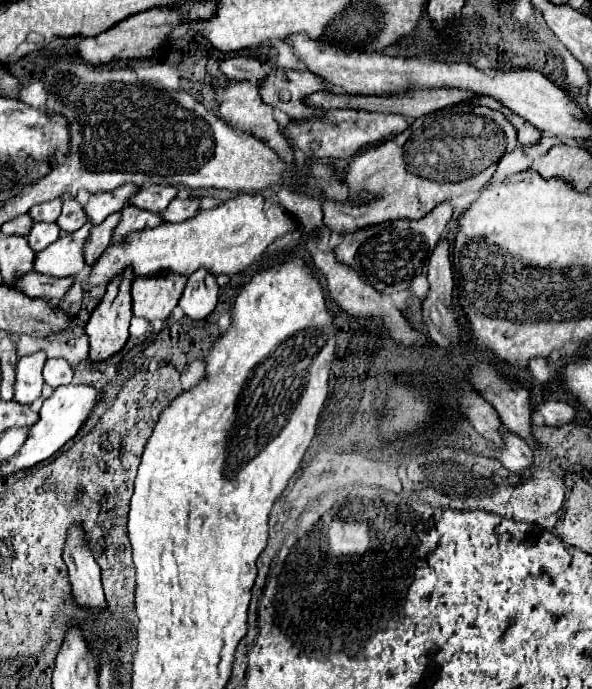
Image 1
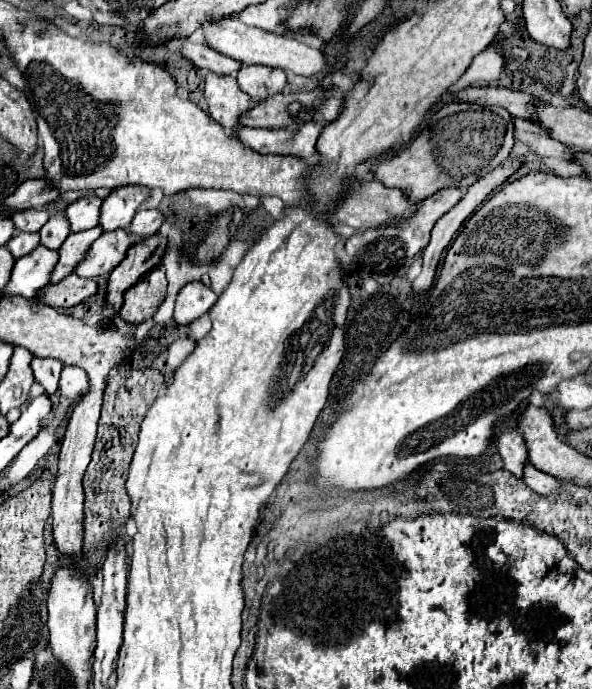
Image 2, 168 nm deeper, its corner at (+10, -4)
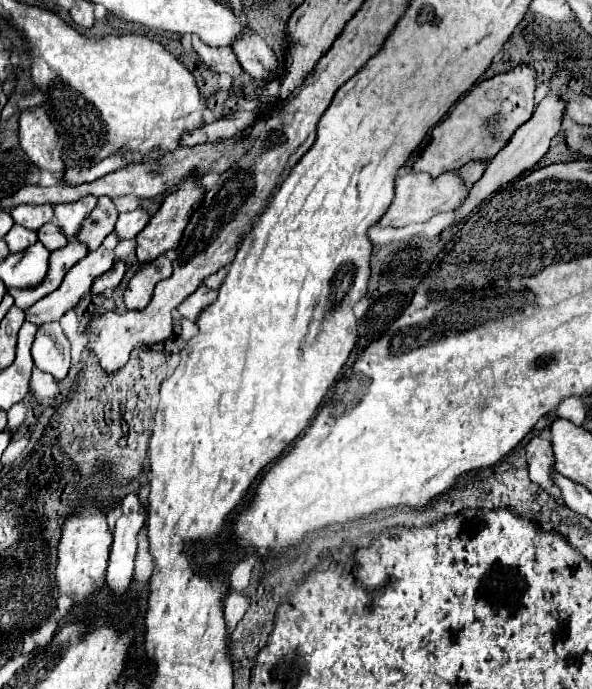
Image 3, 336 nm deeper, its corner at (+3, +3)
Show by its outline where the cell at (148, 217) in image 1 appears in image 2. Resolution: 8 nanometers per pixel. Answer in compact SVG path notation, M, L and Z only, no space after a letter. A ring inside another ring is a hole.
M125 228L103 232L103 236L99 236L91 244L85 260L75 268L75 272L81 278L107 276L127 256L127 250L133 244L135 244L135 236Z

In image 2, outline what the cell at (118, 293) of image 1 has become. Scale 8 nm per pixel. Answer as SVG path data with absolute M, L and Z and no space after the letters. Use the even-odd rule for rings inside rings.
M155 234L143 240L141 244L129 248L125 260L109 274L105 304L115 310L115 316L123 306L123 292L131 288L143 274L147 274L151 268L159 264L165 246L167 246L167 238Z

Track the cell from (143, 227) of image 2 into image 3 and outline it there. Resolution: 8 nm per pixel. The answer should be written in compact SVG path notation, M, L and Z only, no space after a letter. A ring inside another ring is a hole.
M136 209L136 211L130 211L130 213L120 213L114 233L118 235L118 241L134 239L146 227L148 221L150 221L150 215L144 209Z

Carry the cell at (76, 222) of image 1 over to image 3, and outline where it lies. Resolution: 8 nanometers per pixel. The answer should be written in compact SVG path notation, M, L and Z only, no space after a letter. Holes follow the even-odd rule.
M54 223L42 225L36 233L38 233L38 241L40 241L46 249L50 249L50 251L62 249L62 247L68 243L68 239L64 237L64 233L60 233L60 229L56 229Z

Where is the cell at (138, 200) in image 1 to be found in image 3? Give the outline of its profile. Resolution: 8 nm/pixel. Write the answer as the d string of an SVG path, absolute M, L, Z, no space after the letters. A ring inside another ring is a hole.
M100 197L94 211L82 221L82 227L74 235L74 239L84 243L88 247L88 251L98 249L100 243L104 241L104 237L114 231L116 217L118 217L118 211L116 211L112 199Z

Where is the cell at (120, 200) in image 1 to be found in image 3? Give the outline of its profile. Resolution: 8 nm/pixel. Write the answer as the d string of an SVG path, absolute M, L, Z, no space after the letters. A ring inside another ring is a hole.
M88 195L76 203L52 205L54 207L54 221L68 239L72 239L72 233L76 233L76 229L80 229L80 221L84 221L84 217L96 207L96 201L98 201L98 197Z

